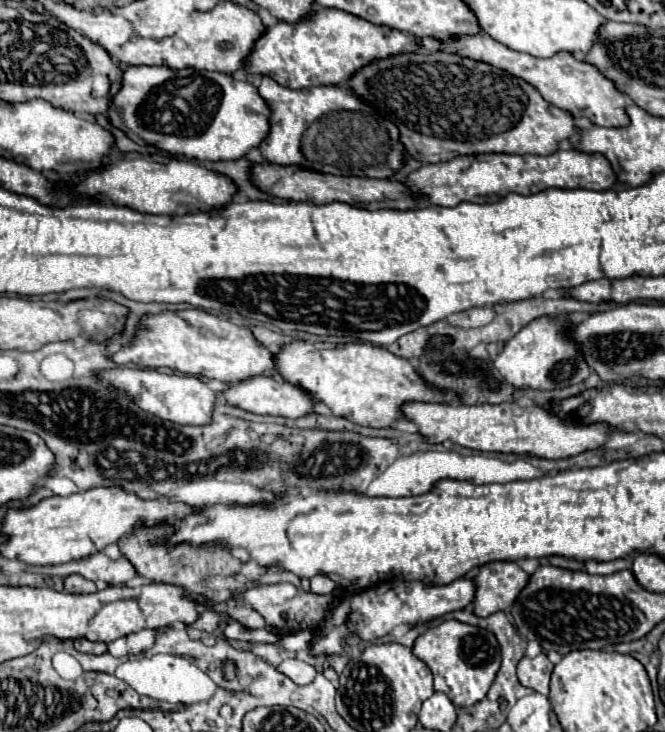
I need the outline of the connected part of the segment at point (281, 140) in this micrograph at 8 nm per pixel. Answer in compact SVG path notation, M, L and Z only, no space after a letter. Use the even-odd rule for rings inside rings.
M264 76L258 92L272 108L270 136L260 144L262 156L270 164L280 164L280 166L296 164L300 168L333 175L348 174L348 176L387 179L398 168L402 168L406 160L404 158L407 154L399 140L398 127L392 122L386 122L389 125L384 126L378 124L378 120L370 116L376 111L360 96L356 96L346 84L292 90L280 86L274 78Z

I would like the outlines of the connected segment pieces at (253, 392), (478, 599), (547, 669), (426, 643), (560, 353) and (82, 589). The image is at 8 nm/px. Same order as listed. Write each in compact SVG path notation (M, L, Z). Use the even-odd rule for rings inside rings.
M258 376L246 382L238 382L236 386L226 390L226 400L232 406L238 406L254 414L270 414L270 416L286 416L286 418L302 418L302 416L314 414L314 406L316 406L310 394L276 376Z
M488 562L484 564L476 578L472 580L476 586L474 594L474 614L490 616L494 612L506 610L510 602L520 594L522 586L526 586L528 574L520 570L516 562Z
M538 654L536 658L522 658L518 664L518 680L522 686L548 696L548 682L552 668L554 664L550 664L546 654Z
M446 620L440 626L426 630L418 642L414 642L412 652L432 670L434 690L446 694L458 708L480 702L500 668L500 646L496 636L458 620Z
M540 318L524 326L512 340L508 340L492 362L492 368L498 376L514 386L514 388L532 388L532 390L556 390L572 384L580 384L588 378L590 368L586 366L582 354L578 354L578 346L574 342L566 342L562 334L558 334L558 326L568 324L568 320L556 322L550 318Z
M70 574L64 578L64 590L74 592L74 594L92 594L92 592L96 592L96 584L78 574Z

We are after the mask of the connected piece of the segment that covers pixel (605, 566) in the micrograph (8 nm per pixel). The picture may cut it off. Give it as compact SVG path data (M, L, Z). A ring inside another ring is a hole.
M626 558L626 560L612 560L612 562L586 562L584 570L588 574L612 574L618 570L626 570L630 566L632 566L632 560Z

